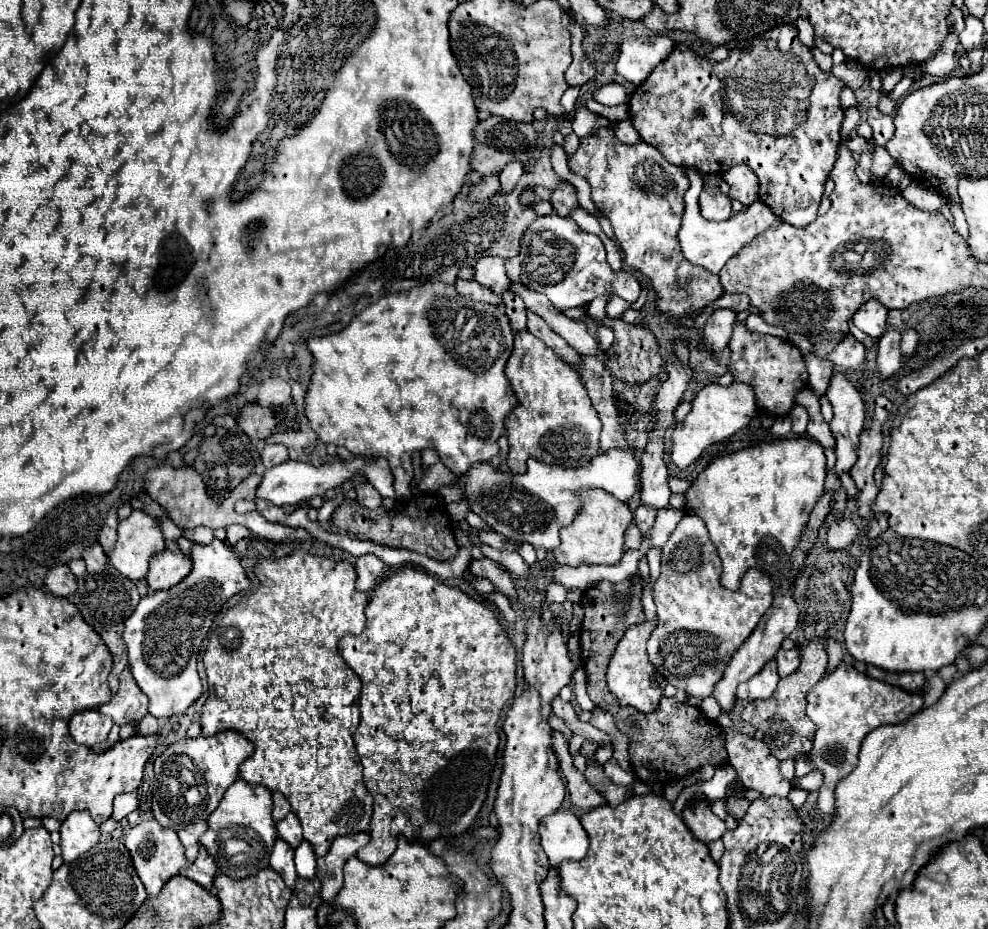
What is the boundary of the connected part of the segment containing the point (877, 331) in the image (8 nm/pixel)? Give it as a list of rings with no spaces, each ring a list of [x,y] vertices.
[[[869,300],[855,312],[853,324],[865,334],[879,338],[887,326],[887,308],[877,300]]]

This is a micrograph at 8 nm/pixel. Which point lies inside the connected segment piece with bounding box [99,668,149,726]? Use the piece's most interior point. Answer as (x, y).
(129, 705)

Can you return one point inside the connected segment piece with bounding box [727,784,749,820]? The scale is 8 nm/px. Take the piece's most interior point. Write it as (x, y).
(736, 805)

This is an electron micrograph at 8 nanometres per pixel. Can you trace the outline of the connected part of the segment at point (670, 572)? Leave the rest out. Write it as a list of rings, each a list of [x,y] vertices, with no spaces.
[[[685,512],[663,546],[661,576],[655,582],[657,628],[647,642],[647,652],[651,664],[663,672],[671,686],[695,698],[711,696],[713,684],[721,680],[725,666],[751,636],[775,596],[773,580],[755,568],[735,592],[727,590],[719,578],[721,558],[709,540],[705,522]]]

